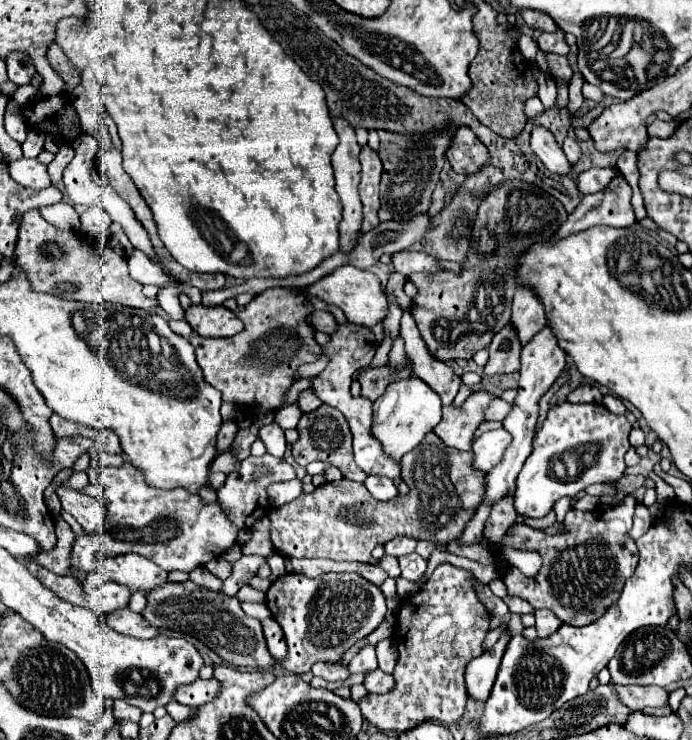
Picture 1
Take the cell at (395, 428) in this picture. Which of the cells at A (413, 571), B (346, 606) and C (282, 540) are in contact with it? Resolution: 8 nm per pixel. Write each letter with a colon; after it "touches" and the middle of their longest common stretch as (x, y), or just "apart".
A: apart
B: apart
C: touches (415, 446)

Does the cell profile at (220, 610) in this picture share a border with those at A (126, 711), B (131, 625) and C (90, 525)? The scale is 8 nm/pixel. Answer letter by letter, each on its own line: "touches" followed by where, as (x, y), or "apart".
A: apart
B: touches (149, 623)
C: apart

